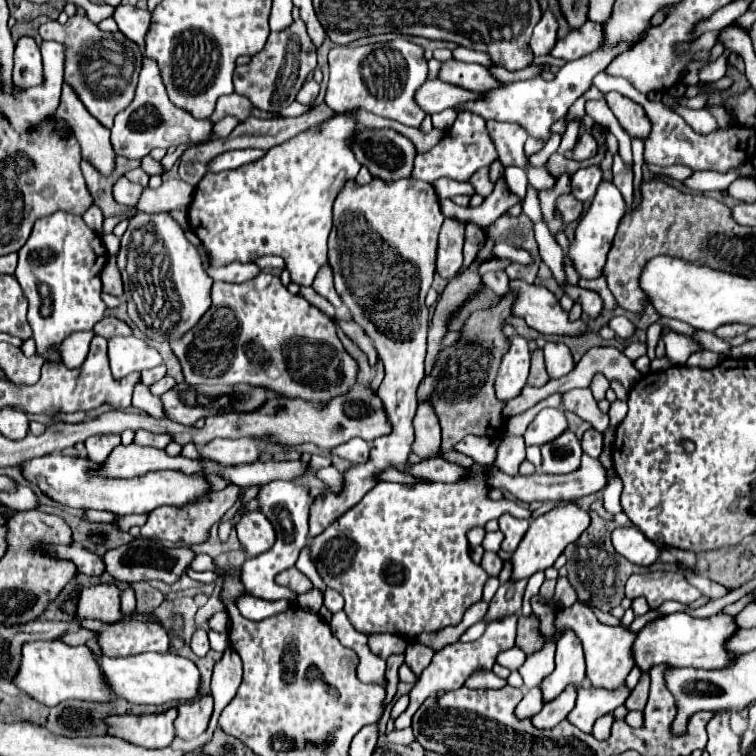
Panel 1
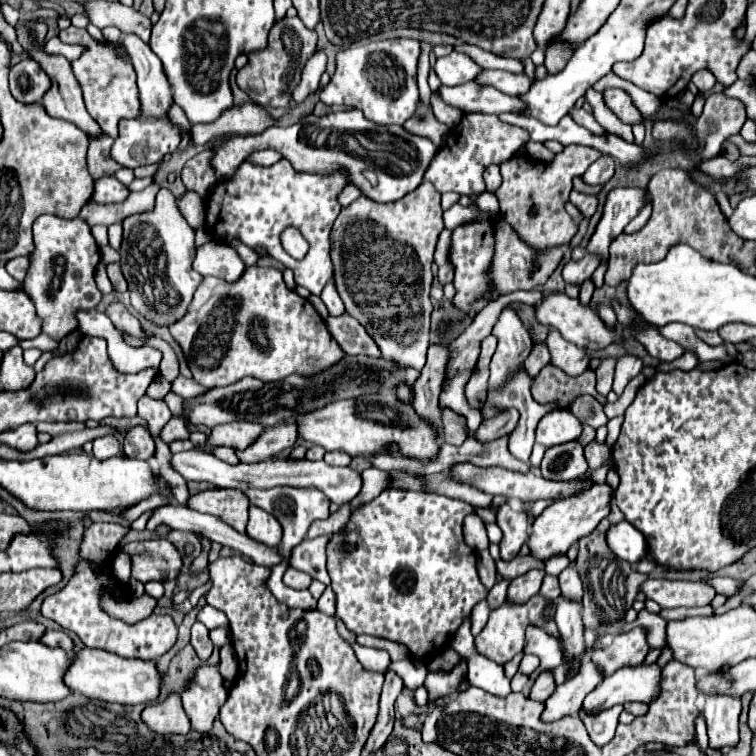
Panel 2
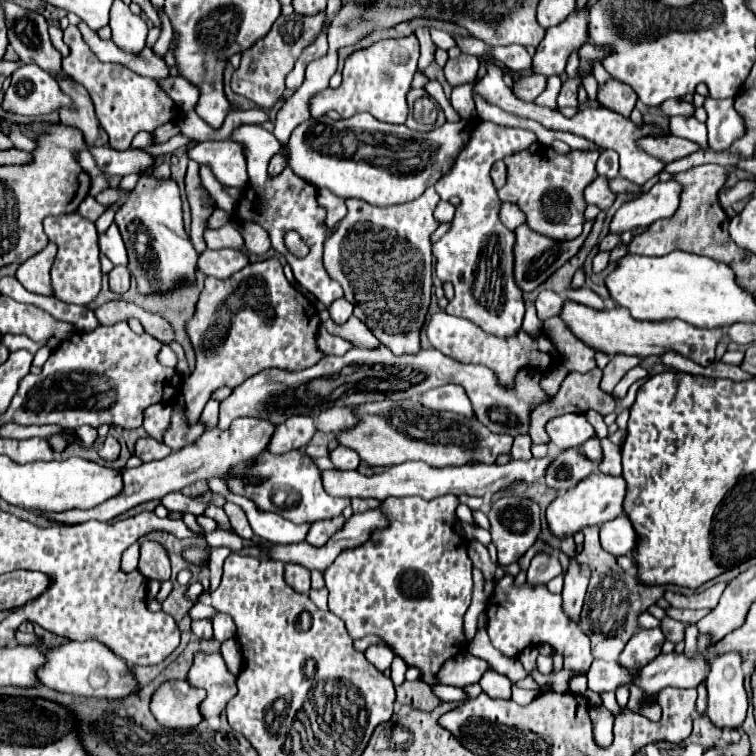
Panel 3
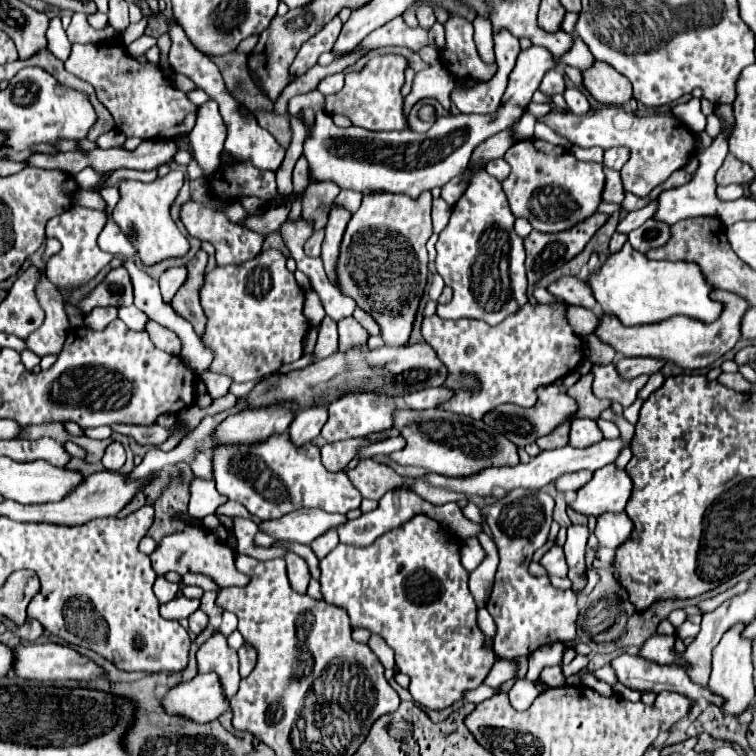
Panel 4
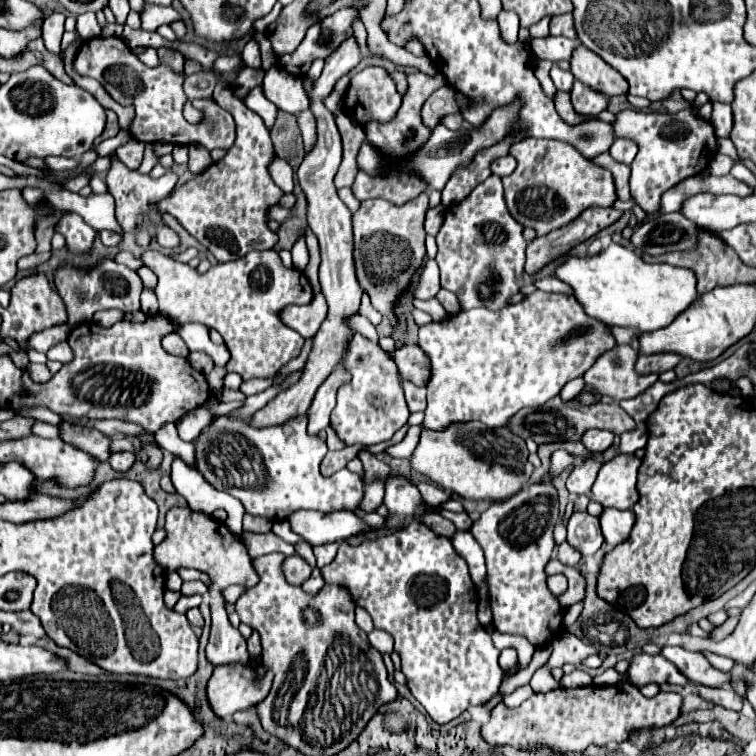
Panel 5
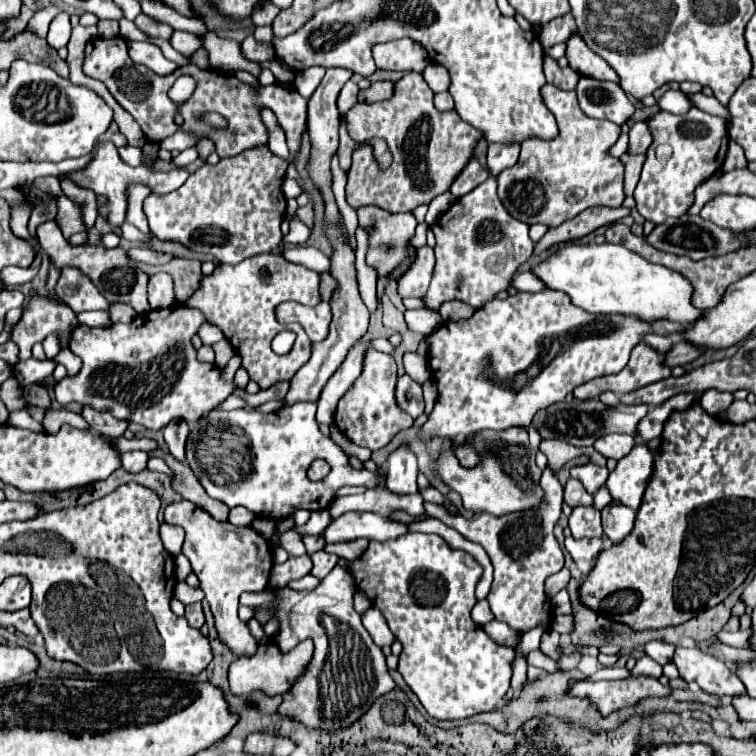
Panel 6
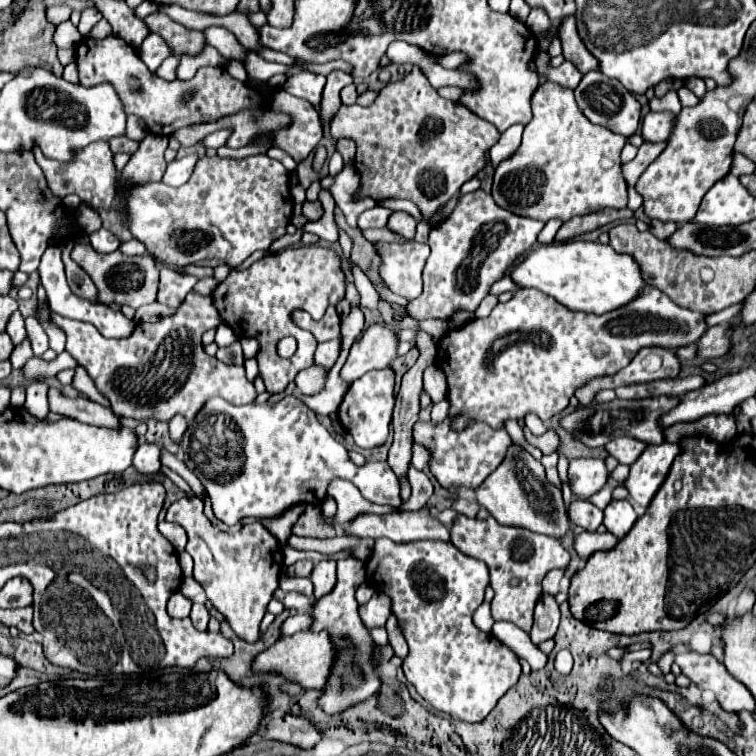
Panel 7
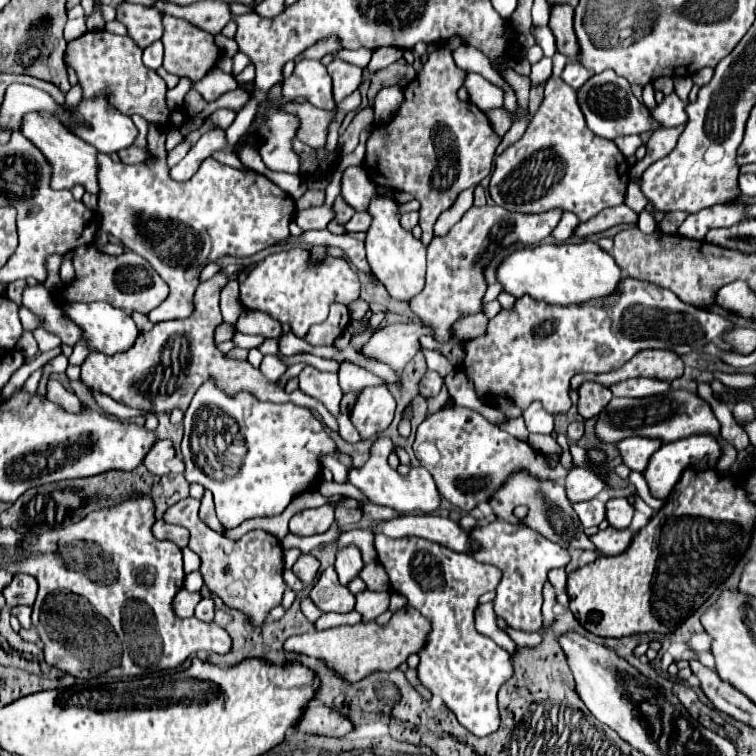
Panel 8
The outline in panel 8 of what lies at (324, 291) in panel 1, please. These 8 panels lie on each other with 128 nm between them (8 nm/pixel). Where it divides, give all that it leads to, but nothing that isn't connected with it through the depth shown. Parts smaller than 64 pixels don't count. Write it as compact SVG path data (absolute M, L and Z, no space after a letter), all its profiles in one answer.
M386 384L364 388L360 390L358 400L350 412L350 420L362 440L374 440L390 426L394 408L396 400Z

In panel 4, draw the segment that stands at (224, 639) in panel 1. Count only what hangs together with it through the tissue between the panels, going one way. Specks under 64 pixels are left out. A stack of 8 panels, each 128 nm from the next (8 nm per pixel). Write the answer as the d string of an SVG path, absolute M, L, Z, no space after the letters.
M222 612L222 622L218 626L218 632L224 636L230 636L236 630L236 624L238 624L238 620L232 612Z

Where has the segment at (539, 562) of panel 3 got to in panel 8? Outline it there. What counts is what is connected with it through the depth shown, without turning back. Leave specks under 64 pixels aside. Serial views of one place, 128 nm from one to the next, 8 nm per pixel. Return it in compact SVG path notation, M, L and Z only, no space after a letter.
M610 526L606 530L600 530L598 534L590 536L590 542L596 546L598 554L606 554L606 556L612 556L612 554L620 554L628 548L630 540L634 536L634 530L612 530Z

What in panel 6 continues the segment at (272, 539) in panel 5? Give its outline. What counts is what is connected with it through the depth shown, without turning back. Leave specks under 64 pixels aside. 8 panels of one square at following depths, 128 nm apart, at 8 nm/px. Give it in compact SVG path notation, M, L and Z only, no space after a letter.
M282 532L278 536L278 546L282 546L290 556L302 556L304 554L302 538L296 532Z

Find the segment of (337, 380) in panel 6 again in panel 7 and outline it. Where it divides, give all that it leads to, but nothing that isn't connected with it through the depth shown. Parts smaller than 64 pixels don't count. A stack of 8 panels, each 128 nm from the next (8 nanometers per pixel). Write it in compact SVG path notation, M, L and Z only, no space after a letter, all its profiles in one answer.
M370 326L350 348L350 354L340 370L344 382L354 382L368 370L390 366L396 354L396 334L384 326Z

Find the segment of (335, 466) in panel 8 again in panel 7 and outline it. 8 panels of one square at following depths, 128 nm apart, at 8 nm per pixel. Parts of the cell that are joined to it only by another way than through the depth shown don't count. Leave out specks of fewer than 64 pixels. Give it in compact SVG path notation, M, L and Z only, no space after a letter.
M344 480L332 482L332 486L328 486L328 494L336 498L338 510L336 510L336 516L332 516L332 518L322 514L322 520L336 530L342 530L346 526L346 522L350 522L358 512L374 512L378 515L398 512L398 508L364 500L362 494L350 482L344 482Z

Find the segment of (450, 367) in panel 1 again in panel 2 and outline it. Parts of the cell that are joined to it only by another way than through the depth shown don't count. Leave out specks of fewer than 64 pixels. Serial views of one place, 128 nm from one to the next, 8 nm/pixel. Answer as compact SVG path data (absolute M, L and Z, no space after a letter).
M444 408L442 410L442 424L444 424L444 440L448 444L460 446L466 438L466 420L464 420L464 416L456 414L450 408Z

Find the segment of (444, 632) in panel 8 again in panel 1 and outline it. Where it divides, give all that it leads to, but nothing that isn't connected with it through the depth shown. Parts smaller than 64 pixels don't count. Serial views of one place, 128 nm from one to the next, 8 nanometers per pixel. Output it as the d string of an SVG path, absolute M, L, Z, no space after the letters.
M472 464L460 482L416 482L394 484L378 482L356 506L334 520L322 534L310 538L310 558L314 560L320 578L328 588L344 596L344 612L352 626L364 634L390 632L400 636L418 636L458 624L464 612L482 598L482 586L488 578L482 566L470 560L466 532L474 526L484 526L492 518L508 512L512 516L530 518L530 510L516 502L494 502L488 498L490 466Z

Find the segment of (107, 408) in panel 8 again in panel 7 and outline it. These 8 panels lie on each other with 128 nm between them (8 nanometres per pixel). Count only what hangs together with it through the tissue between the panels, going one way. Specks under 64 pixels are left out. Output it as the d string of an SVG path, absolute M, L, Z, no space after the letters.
M76 366L74 372L76 372L76 374L74 374L74 380L72 380L72 386L74 386L78 392L82 392L84 396L88 396L90 400L96 400L96 402L108 406L108 400L106 400L106 398L100 398L98 390L96 390L94 382L90 380L90 376L86 374L86 370L84 370L82 366Z

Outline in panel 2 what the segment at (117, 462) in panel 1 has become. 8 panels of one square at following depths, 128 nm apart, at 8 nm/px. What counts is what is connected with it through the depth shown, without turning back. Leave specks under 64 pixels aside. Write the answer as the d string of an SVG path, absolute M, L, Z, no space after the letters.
M188 450L188 452L180 452L174 454L170 460L172 468L188 482L188 480L206 480L214 486L220 488L240 488L240 490L248 490L248 488L274 488L274 486L294 486L294 488L316 488L322 494L326 494L334 504L344 504L350 502L362 486L362 478L358 472L354 472L352 468L338 468L338 466L328 466L324 460L320 462L310 462L310 460L264 460L264 462L256 462L256 464L226 464L218 458L214 458L212 454L204 452L204 450Z

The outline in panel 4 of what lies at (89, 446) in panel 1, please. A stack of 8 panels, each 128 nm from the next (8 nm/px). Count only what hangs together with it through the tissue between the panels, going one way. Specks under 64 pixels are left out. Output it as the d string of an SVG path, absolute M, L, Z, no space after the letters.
M112 442L106 452L104 452L104 458L102 458L102 464L106 470L120 470L122 464L126 462L126 454L124 454L124 448L120 442Z

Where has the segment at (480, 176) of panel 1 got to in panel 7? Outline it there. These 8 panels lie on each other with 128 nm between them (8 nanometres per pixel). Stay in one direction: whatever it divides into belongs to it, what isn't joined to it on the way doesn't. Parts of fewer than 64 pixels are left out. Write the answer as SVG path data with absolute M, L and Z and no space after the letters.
M512 125L508 128L500 140L490 148L490 164L496 168L502 160L510 158L518 148L520 148L520 138L522 138L524 125Z

